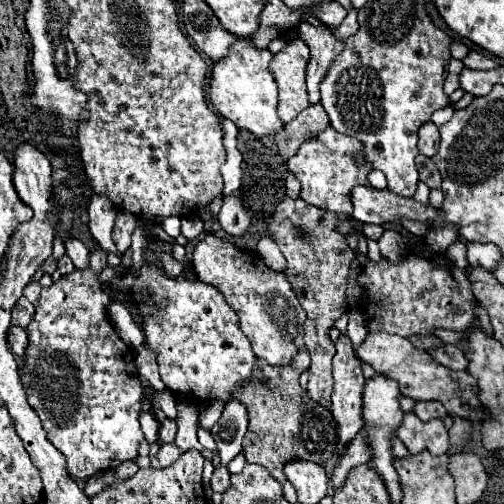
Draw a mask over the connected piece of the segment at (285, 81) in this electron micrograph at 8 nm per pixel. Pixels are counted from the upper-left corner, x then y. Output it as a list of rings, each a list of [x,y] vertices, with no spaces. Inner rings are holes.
[[[294,38],[272,56],[270,74],[278,84],[278,118],[286,124],[308,108],[306,94],[306,64],[308,46],[304,40]]]

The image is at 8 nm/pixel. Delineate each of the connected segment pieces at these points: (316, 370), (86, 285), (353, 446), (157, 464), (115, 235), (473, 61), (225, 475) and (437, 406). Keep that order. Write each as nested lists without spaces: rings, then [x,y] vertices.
[[[284,198],[284,202],[278,204],[270,224],[272,238],[276,240],[288,262],[288,270],[284,276],[292,284],[294,294],[298,296],[302,308],[306,310],[306,322],[304,322],[306,350],[312,356],[308,396],[310,400],[322,404],[324,408],[330,408],[332,356],[336,352],[332,340],[328,338],[328,330],[334,326],[334,322],[340,316],[348,312],[346,280],[348,280],[350,262],[356,258],[346,244],[346,236],[336,230],[336,224],[342,220],[348,218],[344,218],[342,214],[332,214],[316,206],[310,206],[304,200]]]
[[[94,248],[86,268],[74,268],[50,288],[42,288],[42,294],[34,304],[36,312],[32,322],[26,326],[28,348],[22,358],[24,364],[18,370],[22,386],[26,388],[28,404],[34,408],[34,412],[38,412],[42,428],[46,428],[46,436],[50,436],[54,448],[66,456],[66,468],[76,478],[88,478],[98,470],[110,468],[112,462],[116,468],[126,460],[134,460],[138,456],[138,446],[144,440],[138,422],[142,414],[144,388],[132,360],[132,348],[124,344],[108,318],[112,294],[100,280],[106,260],[108,254],[102,248]]]
[[[358,432],[356,438],[348,444],[346,456],[338,458],[338,464],[334,468],[334,474],[332,474],[332,484],[334,488],[340,488],[342,482],[346,480],[346,474],[350,472],[350,468],[354,468],[356,464],[362,464],[362,462],[368,462],[370,460],[370,448],[366,448],[366,438]]]
[[[160,444],[160,452],[150,460],[150,466],[152,466],[152,468],[166,468],[166,466],[174,464],[180,454],[182,454],[182,452],[180,452],[174,444],[170,444],[170,446]]]
[[[120,210],[116,214],[116,222],[112,228],[112,240],[120,252],[126,252],[130,248],[130,236],[134,232],[134,226],[136,226],[136,218],[130,212]]]
[[[470,52],[466,58],[462,58],[462,64],[466,68],[472,68],[472,70],[492,70],[492,68],[496,68],[496,62],[482,52]]]
[[[218,464],[214,468],[214,476],[210,480],[210,486],[212,486],[214,492],[226,492],[230,488],[230,472],[228,472],[226,466]]]
[[[416,402],[412,412],[420,418],[420,420],[434,420],[434,418],[444,418],[446,416],[446,408],[442,406],[442,402]]]

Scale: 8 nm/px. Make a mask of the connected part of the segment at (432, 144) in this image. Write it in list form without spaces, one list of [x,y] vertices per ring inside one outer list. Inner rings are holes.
[[[426,122],[420,130],[418,130],[418,150],[420,154],[432,158],[438,152],[438,144],[440,144],[440,134],[438,128],[432,122]]]

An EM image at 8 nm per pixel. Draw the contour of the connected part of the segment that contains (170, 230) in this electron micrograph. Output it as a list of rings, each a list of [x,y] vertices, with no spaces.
[[[170,216],[162,222],[164,226],[164,232],[170,236],[170,238],[176,238],[180,236],[180,218],[178,216]]]

